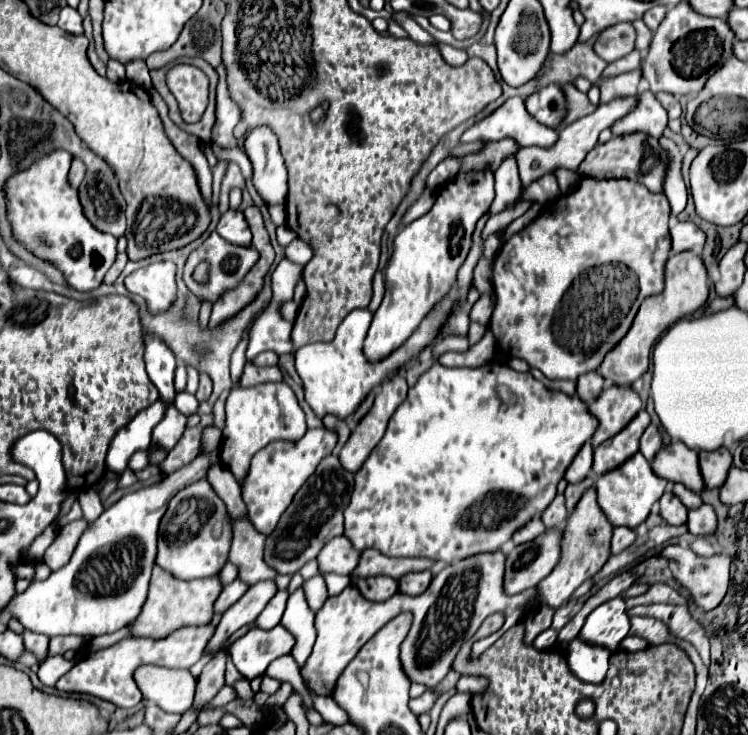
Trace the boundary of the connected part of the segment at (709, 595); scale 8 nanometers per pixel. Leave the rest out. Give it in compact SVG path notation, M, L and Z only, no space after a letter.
M674 544L674 546L666 546L660 556L662 556L662 568L672 570L674 578L690 592L690 596L694 598L694 602L700 608L712 610L722 602L722 598L728 590L728 584L730 584L730 562L732 562L732 558L728 554L716 554L716 556L704 558L704 556L694 554L690 548L682 548L682 546Z

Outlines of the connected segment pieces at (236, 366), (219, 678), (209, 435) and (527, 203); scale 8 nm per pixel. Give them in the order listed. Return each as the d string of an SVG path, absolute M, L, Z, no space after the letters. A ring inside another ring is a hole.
M246 332L242 334L240 344L234 348L234 352L230 356L230 374L232 374L232 382L234 384L238 384L238 376L242 374L244 362L246 362L246 356L244 356L244 352L246 352L246 338L244 336L246 336Z
M222 648L220 652L212 654L210 662L204 666L204 670L202 670L200 678L198 678L194 706L206 704L208 700L212 700L216 696L216 692L224 686L224 664L226 664L226 658L228 658L228 648Z
M214 426L206 428L204 430L204 448L202 448L202 452L208 452L208 450L216 448L220 444L220 440L222 440L222 432L218 428L214 428Z
M518 200L514 206L510 206L510 208L506 208L506 210L502 210L502 212L498 212L498 214L494 214L488 222L486 222L486 226L484 226L484 232L482 232L482 238L486 240L492 232L498 232L498 230L504 230L512 220L516 220L516 218L520 218L530 206L532 206L534 202L532 200Z

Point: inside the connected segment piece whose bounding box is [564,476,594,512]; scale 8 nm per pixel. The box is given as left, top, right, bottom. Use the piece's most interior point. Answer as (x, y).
(574, 492)

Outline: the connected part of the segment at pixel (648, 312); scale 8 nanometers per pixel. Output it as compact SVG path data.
M696 252L672 254L666 262L664 290L660 294L644 300L644 304L640 306L640 310L632 322L632 328L628 330L628 336L624 336L624 340L620 340L620 344L612 352L608 352L608 356L604 358L604 364L598 368L598 372L604 378L614 380L618 386L630 386L634 380L638 380L648 370L650 350L654 348L656 340L664 334L664 330L668 330L676 320L700 310L706 304L708 294L710 294L710 284L708 284L708 272L702 262L702 256Z

